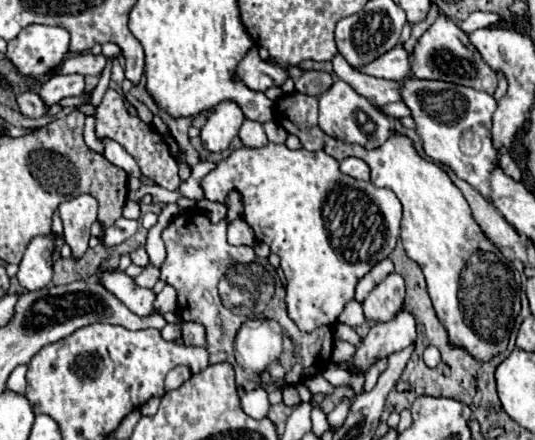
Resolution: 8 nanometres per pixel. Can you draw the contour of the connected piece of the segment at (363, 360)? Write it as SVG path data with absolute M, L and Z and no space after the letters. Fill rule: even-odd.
M401 308L395 314L395 320L389 322L377 322L367 338L361 342L357 354L353 356L353 364L357 366L357 372L365 372L373 360L377 358L385 358L391 352L397 352L405 346L409 346L417 336L415 330L415 316L411 316L411 312L407 312L405 308Z

